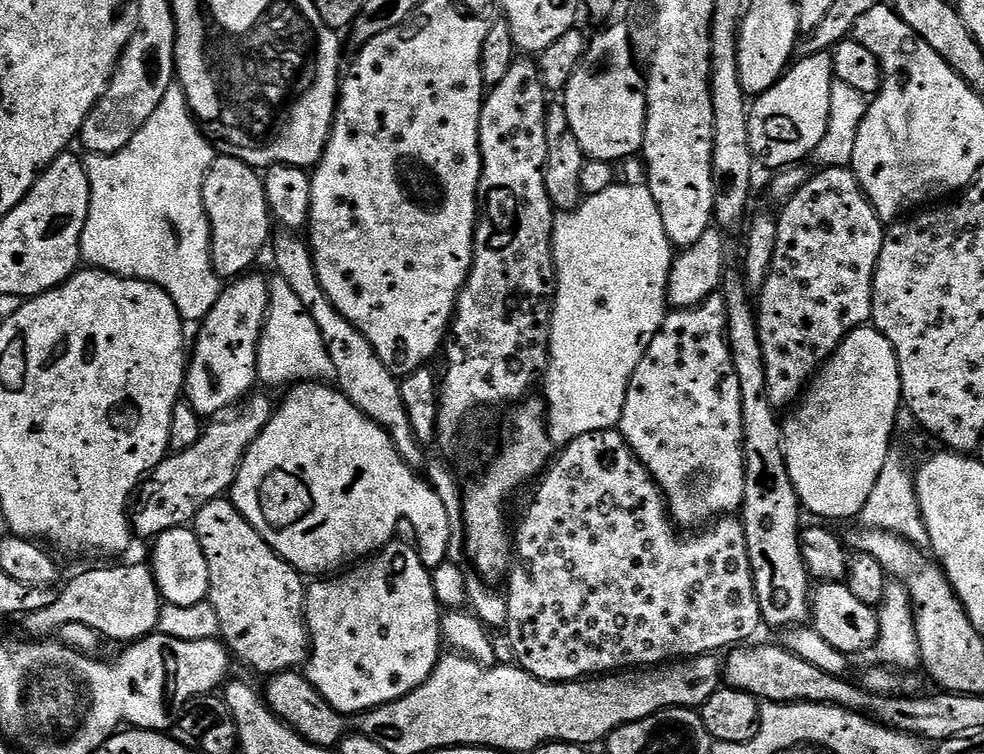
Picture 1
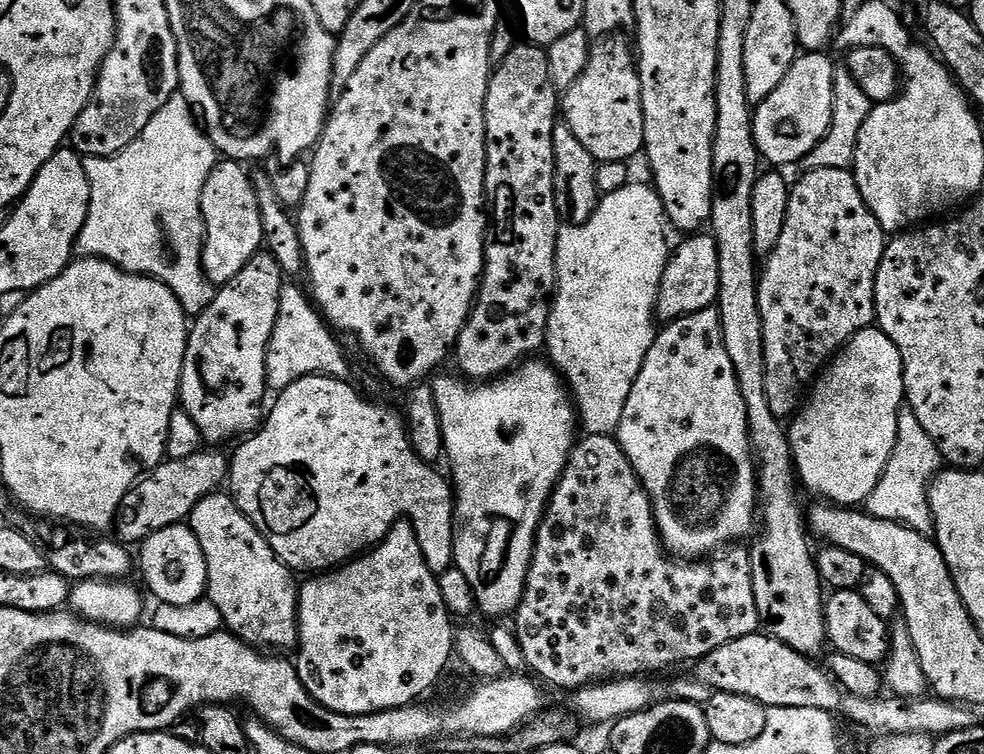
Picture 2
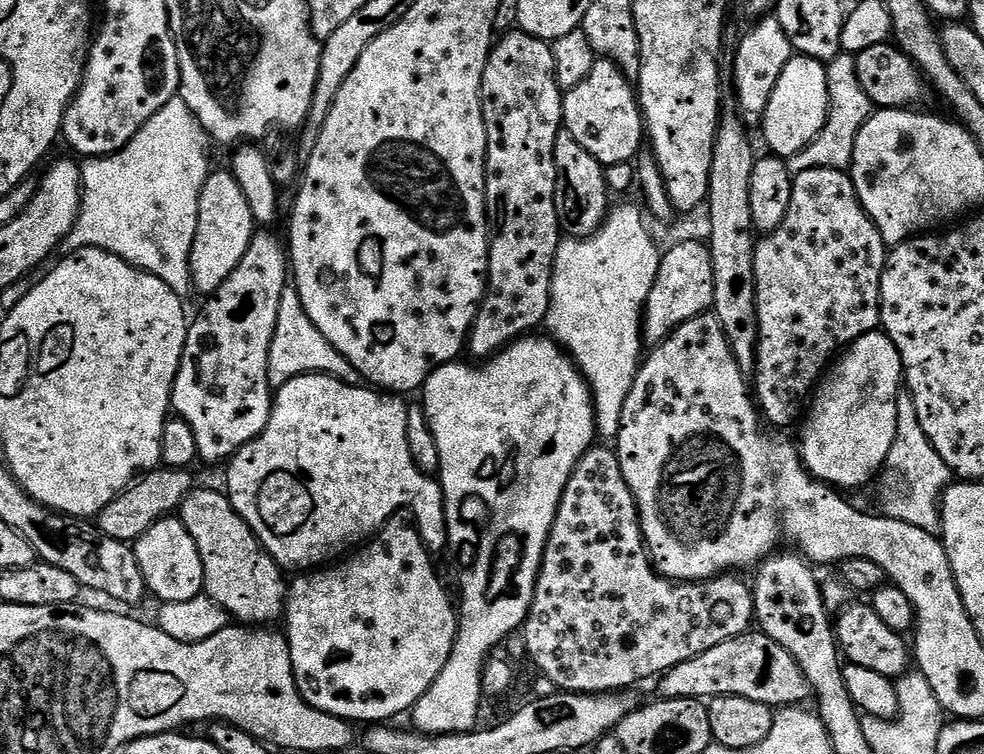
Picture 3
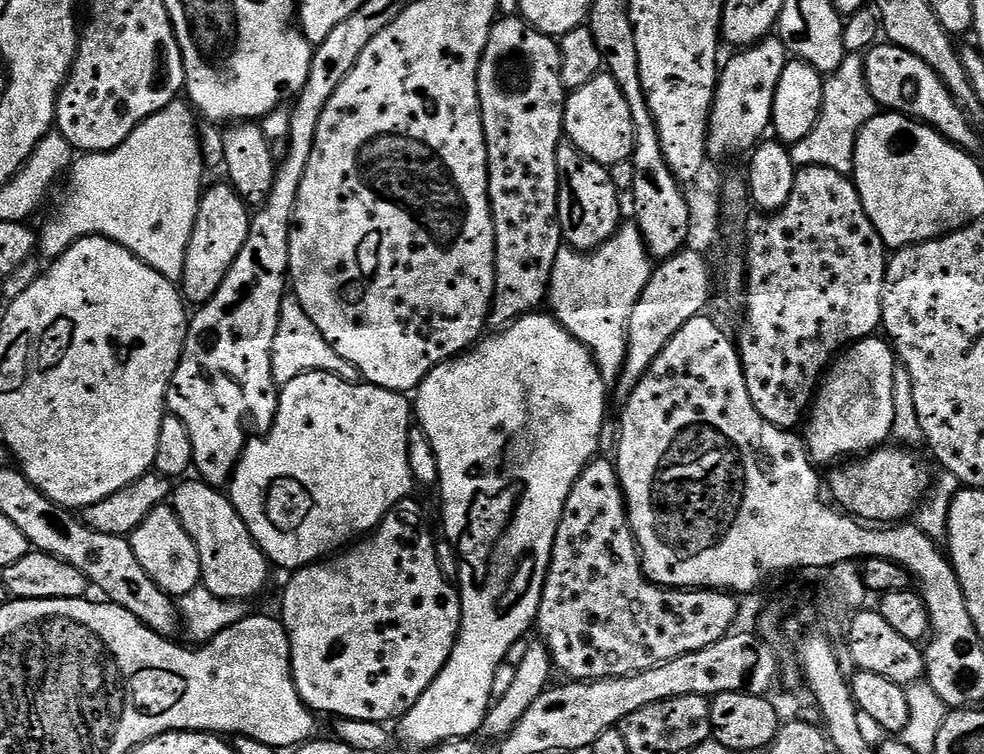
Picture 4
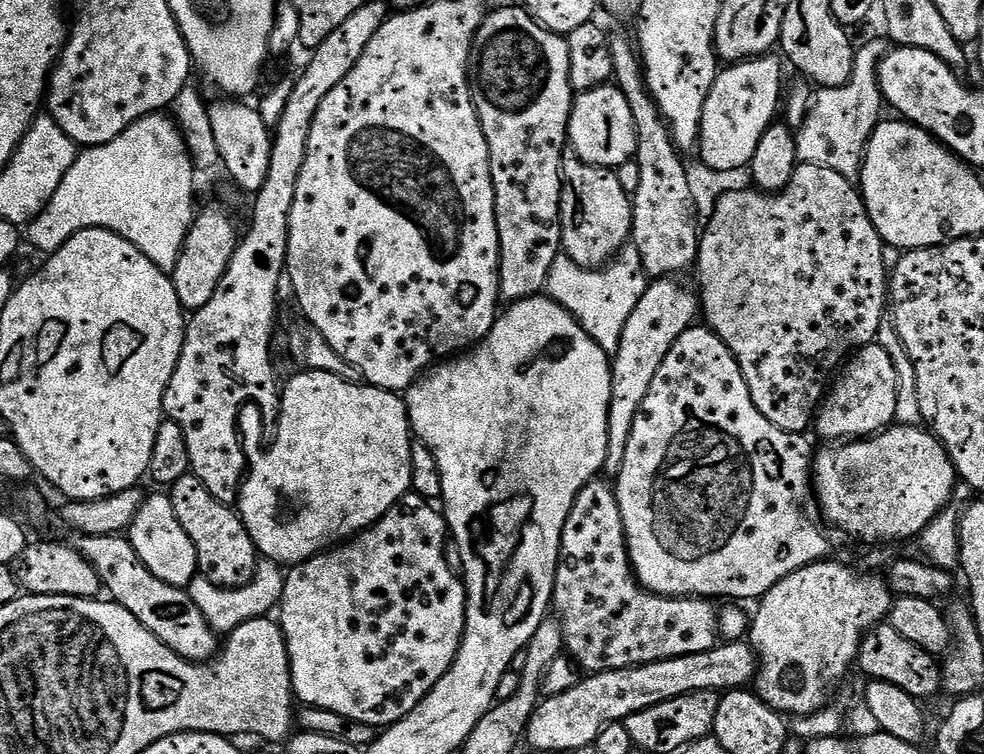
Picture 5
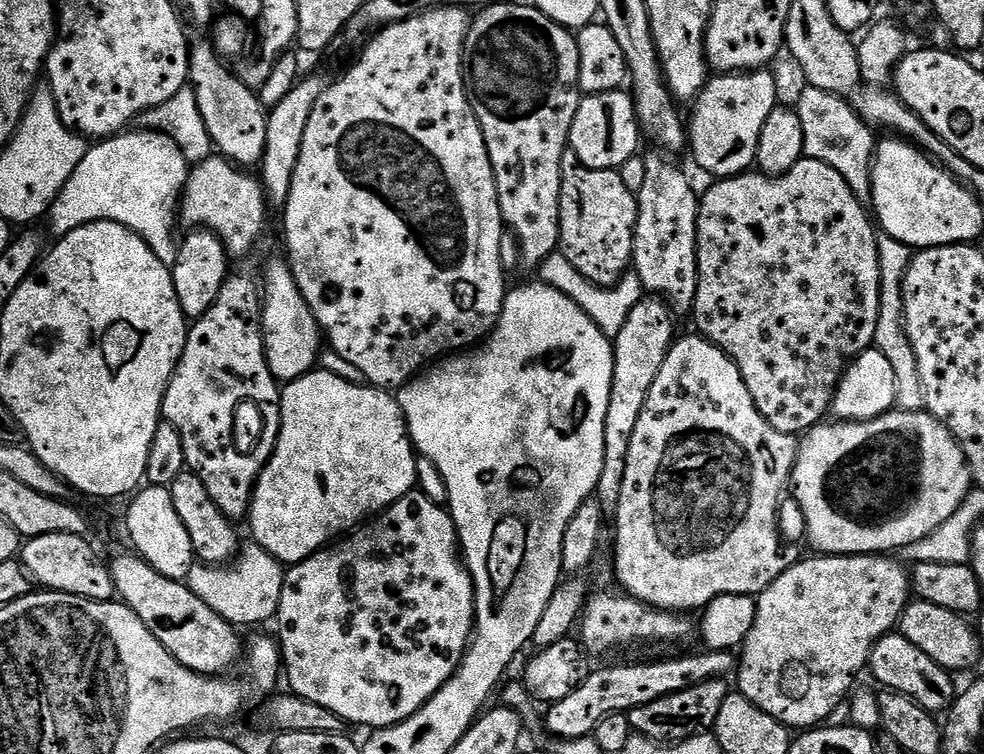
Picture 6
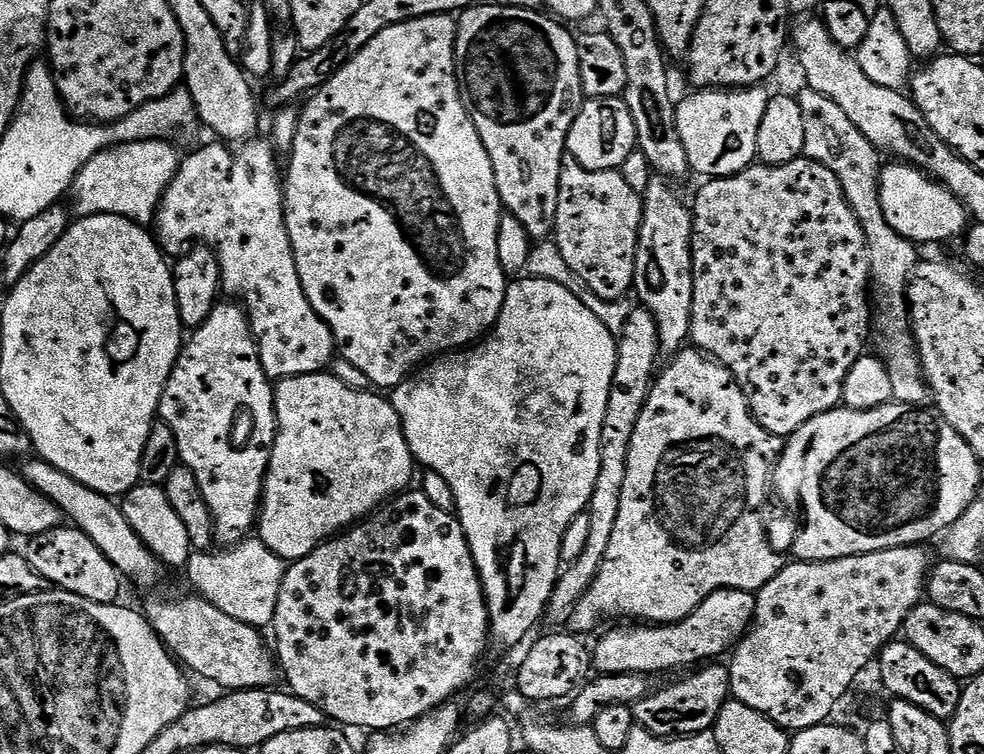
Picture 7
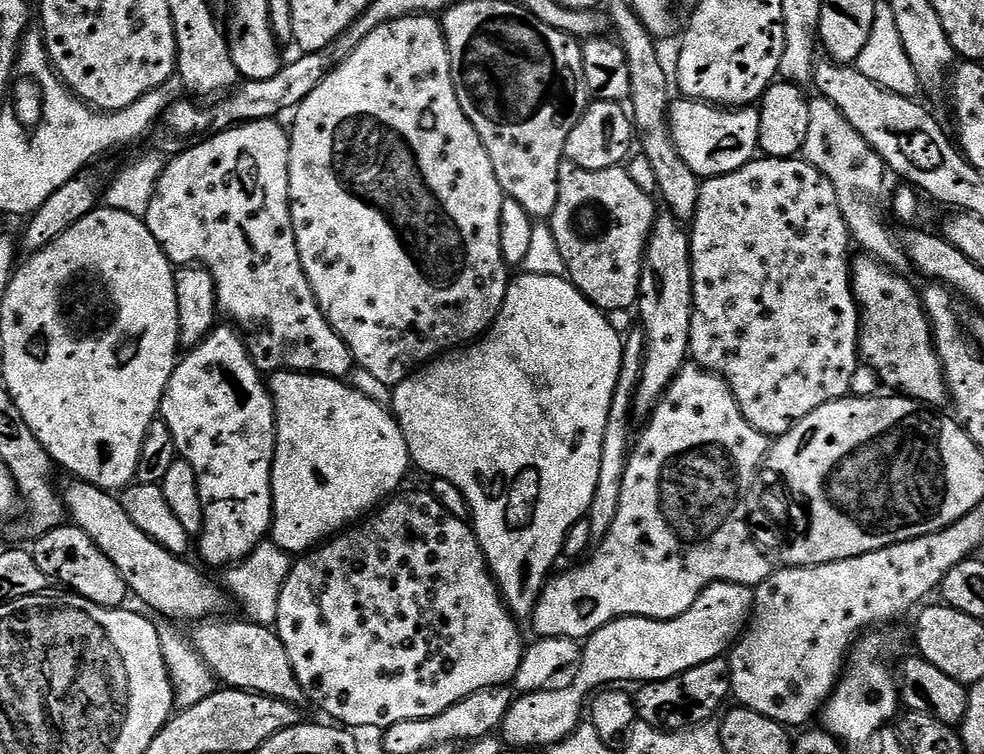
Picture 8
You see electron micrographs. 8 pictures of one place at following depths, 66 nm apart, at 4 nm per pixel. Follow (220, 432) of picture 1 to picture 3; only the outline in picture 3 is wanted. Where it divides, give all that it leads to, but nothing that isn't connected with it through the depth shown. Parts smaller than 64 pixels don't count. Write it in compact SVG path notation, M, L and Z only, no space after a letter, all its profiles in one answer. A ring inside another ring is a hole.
M157 466L152 471L137 476L95 517L95 527L106 538L114 538L123 544L134 542L142 534L146 534L146 530L154 526L154 522L169 519L179 509L181 502L194 487L192 474L183 468Z

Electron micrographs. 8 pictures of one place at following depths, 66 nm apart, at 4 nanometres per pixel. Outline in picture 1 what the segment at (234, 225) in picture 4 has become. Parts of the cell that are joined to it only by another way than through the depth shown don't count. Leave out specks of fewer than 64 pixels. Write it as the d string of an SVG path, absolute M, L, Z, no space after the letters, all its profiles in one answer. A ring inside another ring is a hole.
M217 155L204 179L202 198L212 231L214 270L222 278L245 275L259 258L260 251L263 248L265 251L274 227L261 173L238 158Z

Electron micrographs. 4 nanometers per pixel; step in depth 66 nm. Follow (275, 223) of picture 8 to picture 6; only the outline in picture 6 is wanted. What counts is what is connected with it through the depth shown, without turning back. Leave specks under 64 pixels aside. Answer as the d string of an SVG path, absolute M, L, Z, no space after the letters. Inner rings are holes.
M214 154L206 162L195 165L188 173L188 181L184 183L184 195L180 198L180 206L178 209L178 220L181 225L189 224L187 227L192 230L207 230L214 232L220 241L223 242L224 248L228 252L229 257L236 258L236 256L244 256L260 239L264 236L264 227L268 224L268 211L270 211L270 205L266 199L266 193L264 191L264 185L260 183L259 179L251 171L241 170L236 164L229 159L225 159L220 154ZM283 259L272 260L262 276L262 311L260 322L264 333L264 353L277 382L297 380L313 371L321 359L322 333L320 323L314 318L298 282L294 282L292 269Z

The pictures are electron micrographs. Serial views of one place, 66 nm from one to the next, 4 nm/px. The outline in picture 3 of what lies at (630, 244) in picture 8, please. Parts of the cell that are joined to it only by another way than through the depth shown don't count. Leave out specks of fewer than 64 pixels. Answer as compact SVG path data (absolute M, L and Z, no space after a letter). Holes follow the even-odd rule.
M562 130L554 142L556 167L556 209L560 227L569 237L593 236L607 220L610 193L604 177L605 165L598 163L567 130Z

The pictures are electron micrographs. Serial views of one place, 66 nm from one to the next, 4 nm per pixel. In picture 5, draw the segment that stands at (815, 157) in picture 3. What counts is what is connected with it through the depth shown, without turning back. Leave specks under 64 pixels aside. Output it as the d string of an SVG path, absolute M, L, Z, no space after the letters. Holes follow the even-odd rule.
M872 40L855 49L852 73L848 83L837 88L817 87L805 120L796 132L796 155L805 164L826 166L842 178L856 182L860 179L860 166L872 131L882 119L880 83L876 80L876 67L884 57L886 45Z

